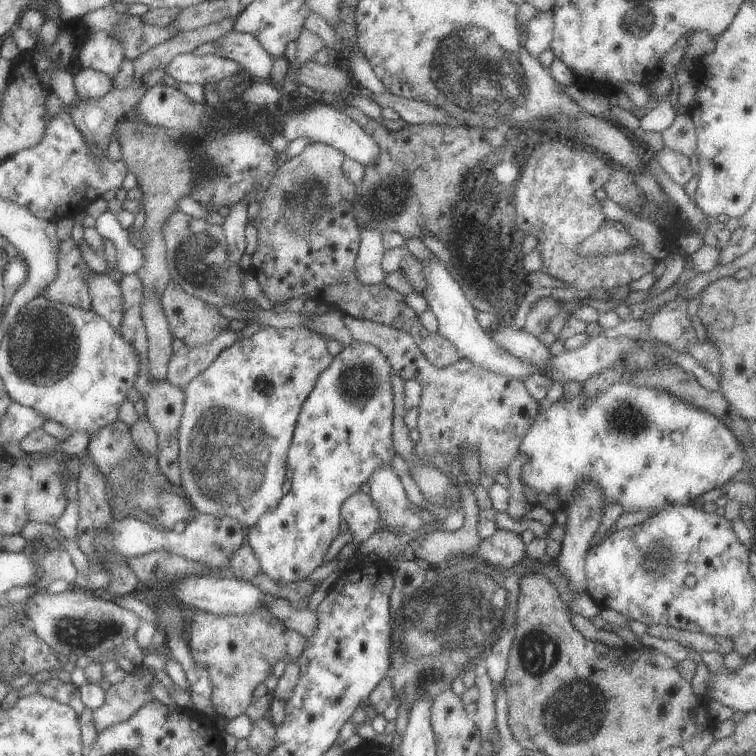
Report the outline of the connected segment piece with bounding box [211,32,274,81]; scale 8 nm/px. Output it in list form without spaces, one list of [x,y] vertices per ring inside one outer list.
[[[227,32],[215,44],[217,52],[211,52],[213,56],[235,61],[254,80],[268,81],[274,57],[263,50],[252,34]]]

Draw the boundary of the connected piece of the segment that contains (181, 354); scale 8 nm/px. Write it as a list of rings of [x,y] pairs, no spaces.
[[[227,328],[205,346],[181,346],[169,358],[164,379],[173,386],[185,386],[197,372],[207,368],[223,348],[237,342],[237,336],[237,332]]]

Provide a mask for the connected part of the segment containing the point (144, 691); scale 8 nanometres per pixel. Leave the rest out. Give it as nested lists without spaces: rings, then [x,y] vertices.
[[[143,668],[139,676],[125,672],[121,681],[111,684],[105,691],[104,703],[91,711],[91,722],[96,734],[110,726],[122,723],[128,715],[139,710],[145,702],[157,702],[150,694],[150,683],[156,681],[155,674]]]

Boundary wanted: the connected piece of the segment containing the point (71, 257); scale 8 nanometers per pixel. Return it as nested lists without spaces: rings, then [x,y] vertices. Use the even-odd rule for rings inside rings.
[[[67,236],[57,246],[57,268],[55,278],[49,284],[49,290],[43,290],[45,300],[56,301],[82,309],[90,309],[91,302],[86,291],[86,282],[91,270],[81,258],[79,250],[71,244],[71,236]]]

